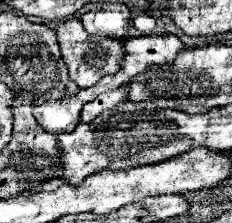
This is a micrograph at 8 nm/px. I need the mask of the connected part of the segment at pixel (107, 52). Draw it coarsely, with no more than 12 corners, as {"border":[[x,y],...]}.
{"border":[[80,18],[56,28],[68,74],[80,88],[118,72],[122,42],[88,36]]}

